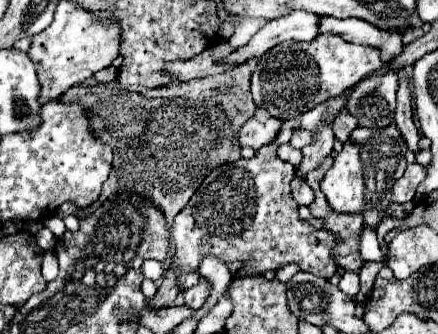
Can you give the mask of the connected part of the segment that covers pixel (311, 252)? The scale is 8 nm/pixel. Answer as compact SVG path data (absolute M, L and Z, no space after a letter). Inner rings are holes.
M344 92L328 98L324 104L318 104L302 116L284 122L276 140L256 150L254 158L240 158L238 162L218 166L204 178L190 202L172 222L176 252L172 256L170 270L166 270L162 278L162 286L150 300L150 304L154 304L152 310L168 306L178 296L178 278L196 272L206 256L220 258L228 266L232 278L262 276L264 272L280 270L286 264L296 264L300 270L326 280L336 274L338 264L332 252L340 240L332 232L312 228L310 222L298 216L298 204L290 194L290 182L296 176L296 168L288 162L280 162L276 148L280 142L288 142L298 130L316 132L318 128L332 124L346 106L346 100Z

